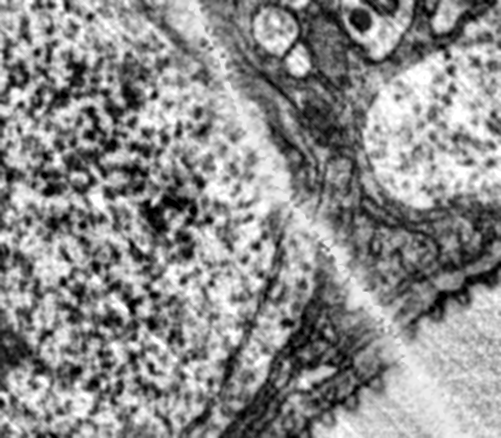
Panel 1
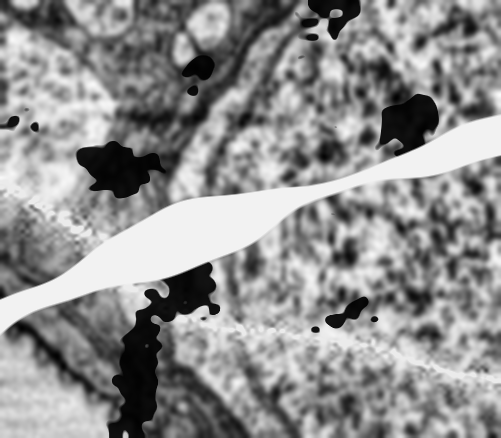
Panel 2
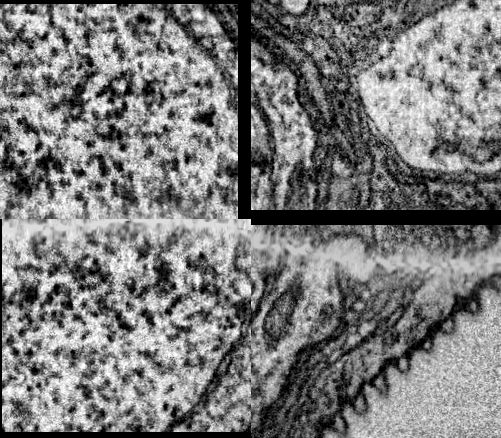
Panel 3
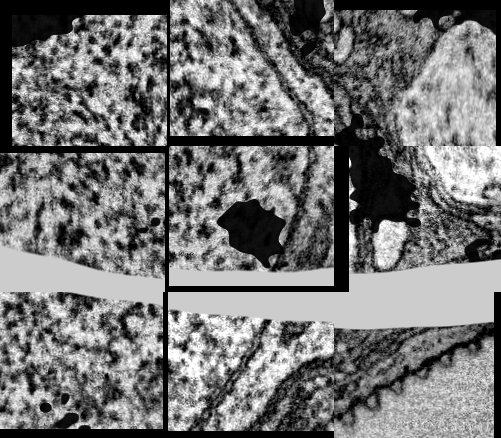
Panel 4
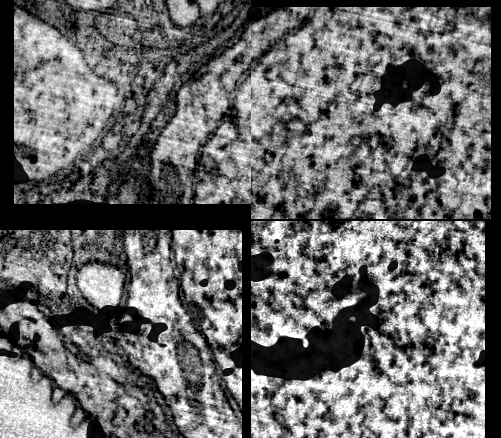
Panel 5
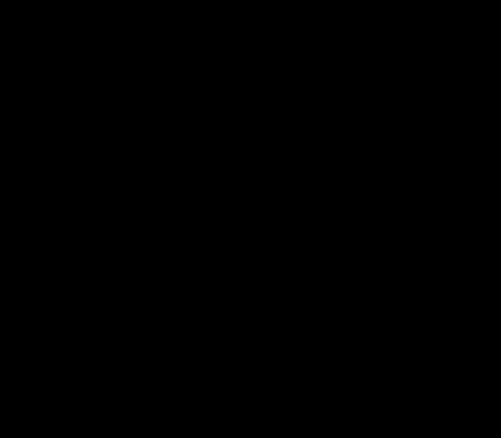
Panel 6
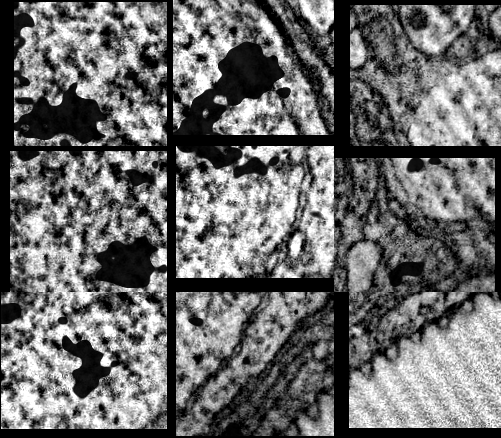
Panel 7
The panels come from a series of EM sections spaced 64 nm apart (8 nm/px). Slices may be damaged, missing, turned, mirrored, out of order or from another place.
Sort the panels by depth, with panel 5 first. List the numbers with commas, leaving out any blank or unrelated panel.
5, 3, 4, 2, 7, 1

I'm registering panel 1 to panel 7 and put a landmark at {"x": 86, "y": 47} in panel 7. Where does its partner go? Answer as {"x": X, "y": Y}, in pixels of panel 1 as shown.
{"x": 47, "y": 95}

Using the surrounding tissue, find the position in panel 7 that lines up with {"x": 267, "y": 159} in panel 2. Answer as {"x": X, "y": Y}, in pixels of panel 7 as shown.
{"x": 256, "y": 123}

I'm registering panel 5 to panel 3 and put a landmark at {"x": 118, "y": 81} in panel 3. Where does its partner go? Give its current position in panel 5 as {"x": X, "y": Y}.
{"x": 322, "y": 117}

